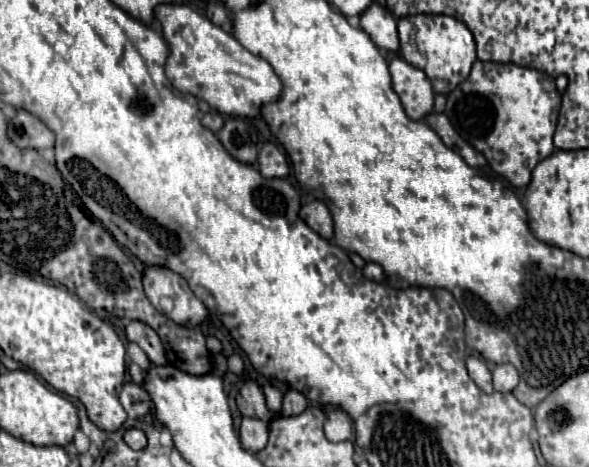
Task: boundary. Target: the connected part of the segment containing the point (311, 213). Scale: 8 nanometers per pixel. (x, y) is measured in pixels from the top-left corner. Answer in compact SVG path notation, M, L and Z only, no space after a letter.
M312 201L300 209L300 217L308 223L310 229L320 233L324 239L332 239L332 215L324 201Z

